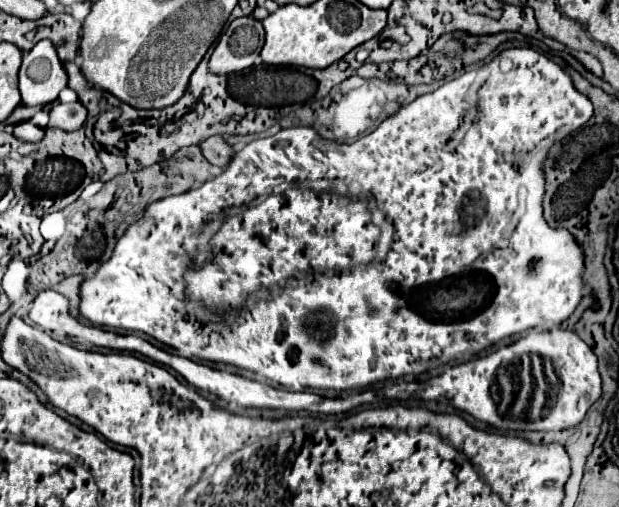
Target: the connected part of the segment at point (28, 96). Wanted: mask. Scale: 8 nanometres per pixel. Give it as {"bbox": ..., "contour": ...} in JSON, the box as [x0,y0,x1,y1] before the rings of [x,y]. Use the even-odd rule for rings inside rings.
{"bbox":[19,39,67,105],"contour":[[[49,39],[39,41],[31,51],[23,53],[19,69],[19,91],[23,105],[55,103],[67,87],[67,71]]]}

